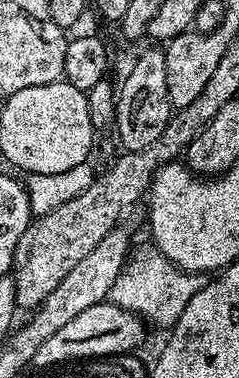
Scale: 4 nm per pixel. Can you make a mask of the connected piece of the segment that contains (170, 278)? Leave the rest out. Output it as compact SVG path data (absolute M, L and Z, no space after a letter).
M148 245L131 250L124 270L114 283L110 301L113 305L139 315L149 326L157 325L160 329L171 330L180 321L182 311L186 311L186 303L190 303L190 299L198 295L206 281L201 274L179 269L174 262L168 261L159 249Z

